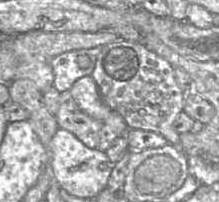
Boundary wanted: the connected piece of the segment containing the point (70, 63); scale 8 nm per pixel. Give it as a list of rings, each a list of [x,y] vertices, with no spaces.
[[[102,47],[62,53],[49,61],[53,73],[53,88],[63,93],[80,78],[90,76]]]

